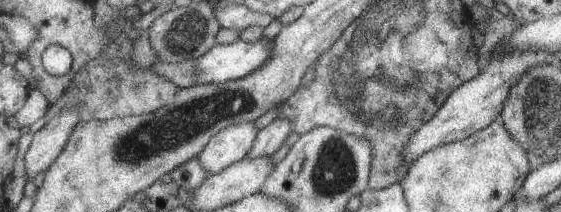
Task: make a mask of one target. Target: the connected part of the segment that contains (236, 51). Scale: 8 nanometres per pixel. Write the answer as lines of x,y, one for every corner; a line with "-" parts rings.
261,37
255,42
237,39
231,44
213,45
193,61
196,84
234,81
254,70
270,58
272,39

